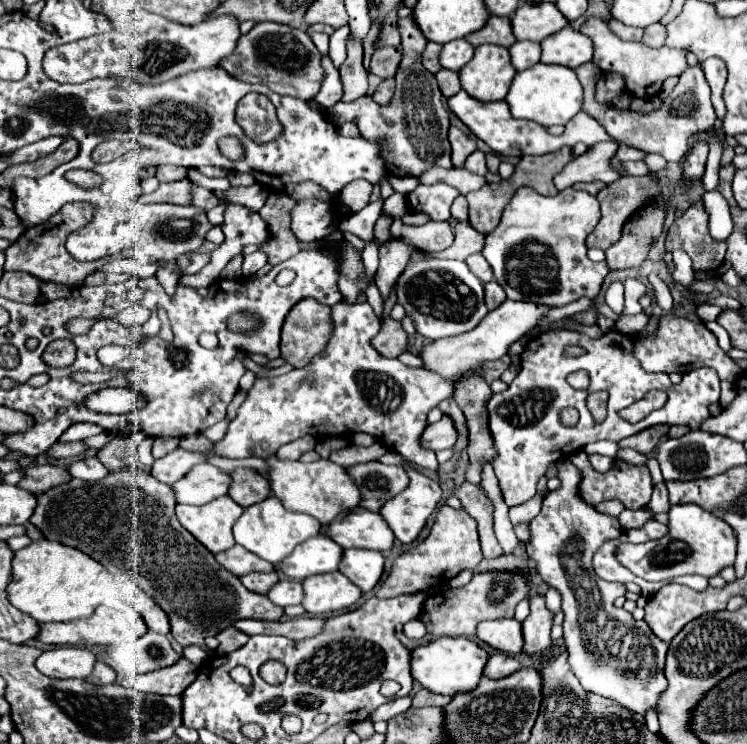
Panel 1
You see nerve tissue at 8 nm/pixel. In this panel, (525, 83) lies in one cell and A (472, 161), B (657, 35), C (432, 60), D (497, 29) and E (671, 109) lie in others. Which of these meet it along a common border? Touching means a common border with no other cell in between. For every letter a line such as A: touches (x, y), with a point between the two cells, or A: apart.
A: apart
B: apart
C: apart
D: apart
E: touches (581, 87)

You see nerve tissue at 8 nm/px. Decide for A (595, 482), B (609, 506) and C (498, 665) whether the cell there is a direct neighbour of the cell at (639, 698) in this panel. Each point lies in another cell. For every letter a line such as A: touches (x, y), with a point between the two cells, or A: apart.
A: touches (580, 483)
B: touches (605, 513)
C: apart

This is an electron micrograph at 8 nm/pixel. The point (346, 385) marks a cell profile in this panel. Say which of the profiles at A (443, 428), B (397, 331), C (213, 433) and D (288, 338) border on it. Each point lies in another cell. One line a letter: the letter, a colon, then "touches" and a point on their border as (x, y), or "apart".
A: touches (423, 444)
B: touches (376, 349)
C: touches (225, 433)
D: touches (324, 345)

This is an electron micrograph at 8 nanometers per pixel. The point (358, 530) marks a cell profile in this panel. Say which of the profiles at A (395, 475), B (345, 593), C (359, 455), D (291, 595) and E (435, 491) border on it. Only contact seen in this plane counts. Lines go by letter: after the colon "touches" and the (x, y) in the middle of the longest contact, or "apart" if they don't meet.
A: touches (368, 509)
B: apart
C: apart
D: apart
E: touches (387, 523)

